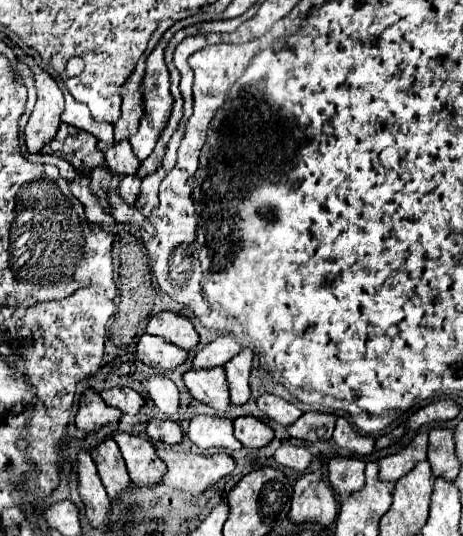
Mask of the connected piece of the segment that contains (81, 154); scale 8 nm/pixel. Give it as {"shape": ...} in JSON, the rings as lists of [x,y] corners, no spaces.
{"shape":[[[61,124],[57,136],[51,140],[49,146],[55,156],[69,160],[79,172],[87,170],[87,174],[105,160],[103,152],[97,150],[97,138],[75,126]]]}

